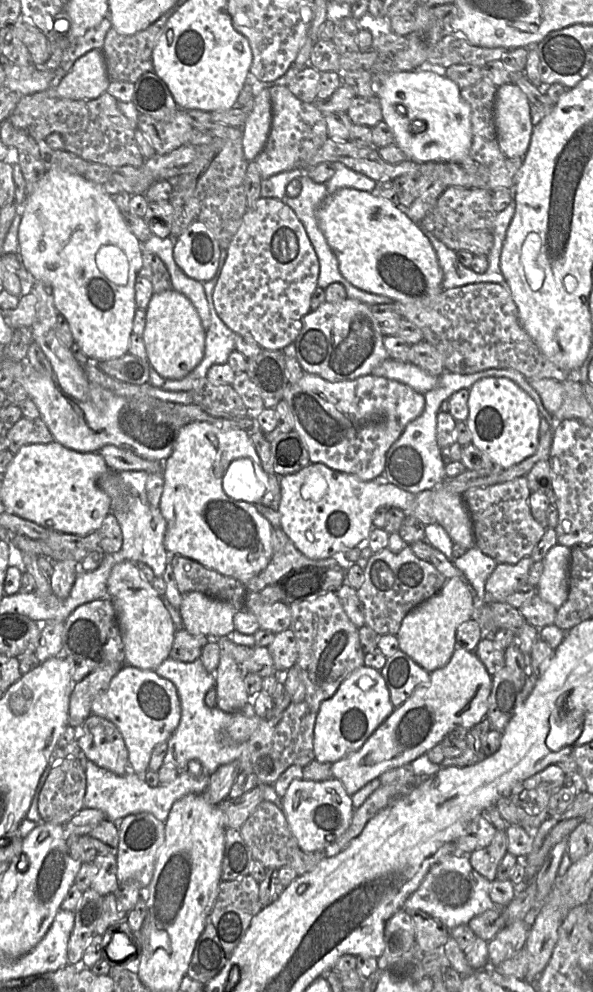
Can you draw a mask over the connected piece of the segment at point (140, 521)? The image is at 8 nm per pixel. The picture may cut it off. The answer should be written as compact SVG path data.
M146 471L119 472L120 478L131 488L134 496L127 508L112 510L111 512L116 517L123 536L120 558L134 563L143 562L153 570L155 577L159 577L165 571L167 563L170 563L171 555L164 547L164 535L167 527L166 520L159 508L151 506L147 500L146 481L148 475L149 473Z

